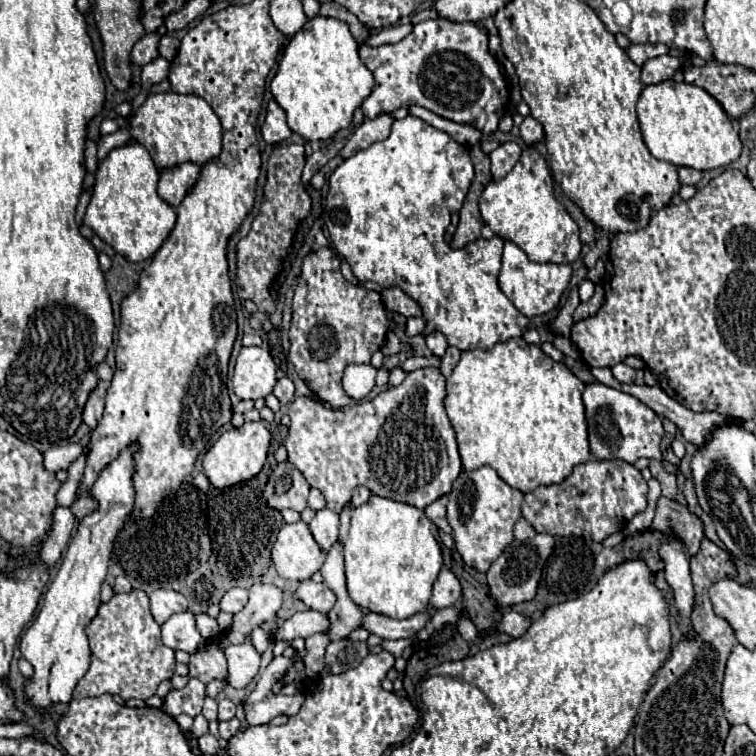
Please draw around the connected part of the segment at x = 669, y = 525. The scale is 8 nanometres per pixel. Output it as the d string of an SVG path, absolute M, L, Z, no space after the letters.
M666 497L658 499L652 529L660 531L660 533L672 531L672 533L680 535L684 539L684 543L688 545L688 551L692 557L698 553L700 543L704 539L704 525L702 525L700 517L690 513L686 505L680 505Z

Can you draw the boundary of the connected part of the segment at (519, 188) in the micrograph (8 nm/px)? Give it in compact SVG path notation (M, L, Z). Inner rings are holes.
M526 147L514 169L498 179L490 181L480 195L480 213L484 225L488 225L500 239L516 243L530 261L536 263L572 263L580 257L582 243L578 225L554 197L552 173L546 159L534 149Z

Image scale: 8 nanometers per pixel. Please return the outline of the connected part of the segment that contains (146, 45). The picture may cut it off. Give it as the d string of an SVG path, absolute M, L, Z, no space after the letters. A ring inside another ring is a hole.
M146 33L144 37L140 37L136 43L134 43L134 49L132 49L132 63L136 65L146 65L150 61L154 61L156 57L160 57L158 53L158 43L160 43L162 35L160 33Z

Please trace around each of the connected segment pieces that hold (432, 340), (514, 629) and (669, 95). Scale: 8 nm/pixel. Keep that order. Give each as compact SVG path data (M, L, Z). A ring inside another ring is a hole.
M438 333L428 335L428 337L426 337L426 345L428 345L428 349L430 349L436 357L442 357L444 351L446 351L446 347L448 347L446 337L444 337L444 335L438 335Z
M506 611L502 615L502 621L496 625L496 629L506 633L506 635L510 635L512 639L518 639L518 637L522 637L528 631L530 625L532 625L532 621L528 617L520 615L516 611Z
M674 79L658 83L658 85L648 85L644 87L640 99L638 99L638 121L642 129L642 137L646 147L656 159L668 161L676 167L690 167L698 171L710 171L718 167L726 167L732 161L736 161L742 153L742 141L738 131L732 125L732 119L726 115L724 107L704 89L688 83L676 83Z

